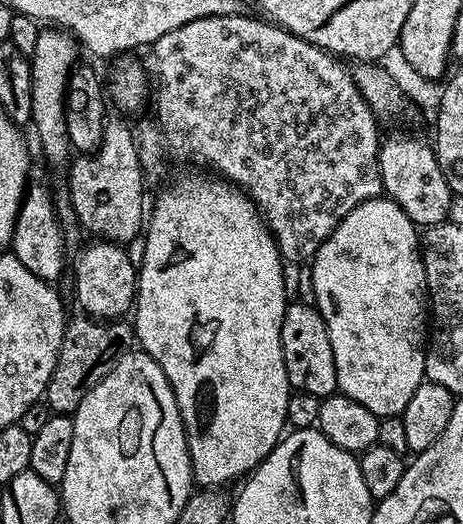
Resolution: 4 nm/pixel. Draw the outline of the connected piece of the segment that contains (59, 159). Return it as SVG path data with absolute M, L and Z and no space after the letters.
M57 27L42 29L40 39L36 39L36 51L29 54L32 75L32 130L38 136L42 157L54 169L65 170L72 160L70 139L66 130L66 88L70 82L70 72L79 64L80 46L71 33Z

